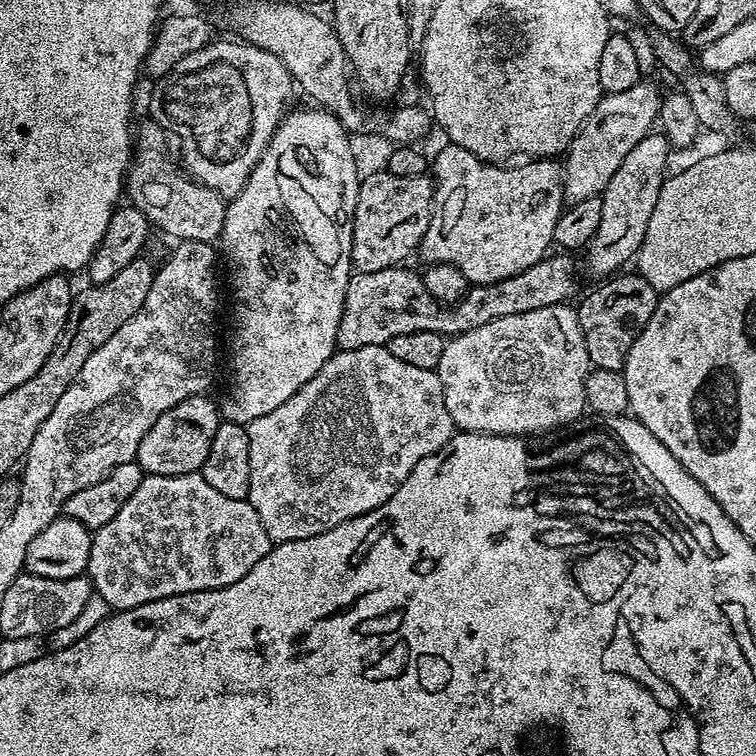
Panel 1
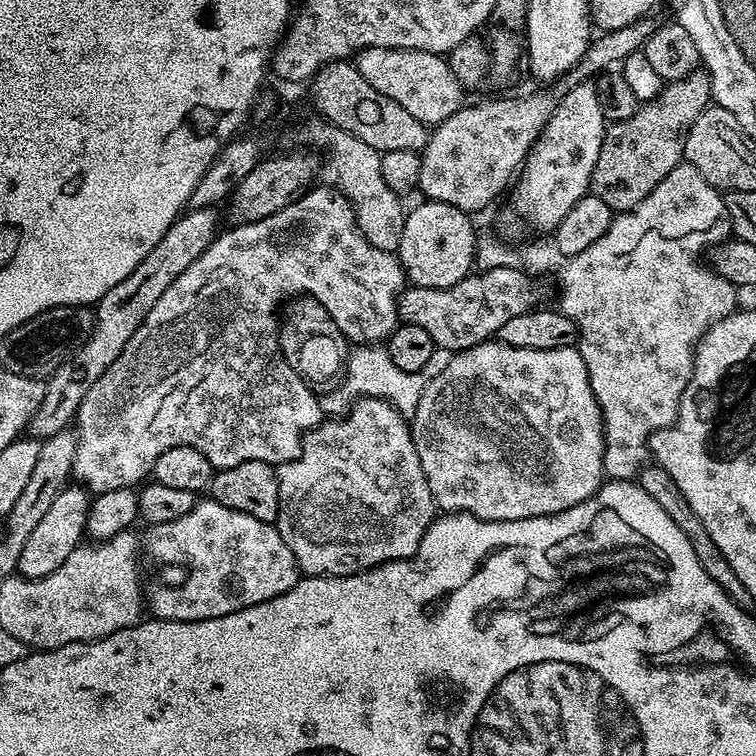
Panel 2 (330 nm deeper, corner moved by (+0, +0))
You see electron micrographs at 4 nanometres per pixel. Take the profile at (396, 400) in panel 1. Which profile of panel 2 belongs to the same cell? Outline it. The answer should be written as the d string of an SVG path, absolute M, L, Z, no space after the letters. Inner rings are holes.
M364 397L352 404L347 415L328 418L304 435L304 445L300 447L298 458L276 468L278 478L278 510L275 518L276 529L282 534L282 542L290 546L296 566L304 576L349 576L355 572L365 572L391 560L406 560L418 550L426 530L434 519L434 501L426 474L422 474L422 462L418 462L418 450L412 441L409 421L390 402L378 397Z

